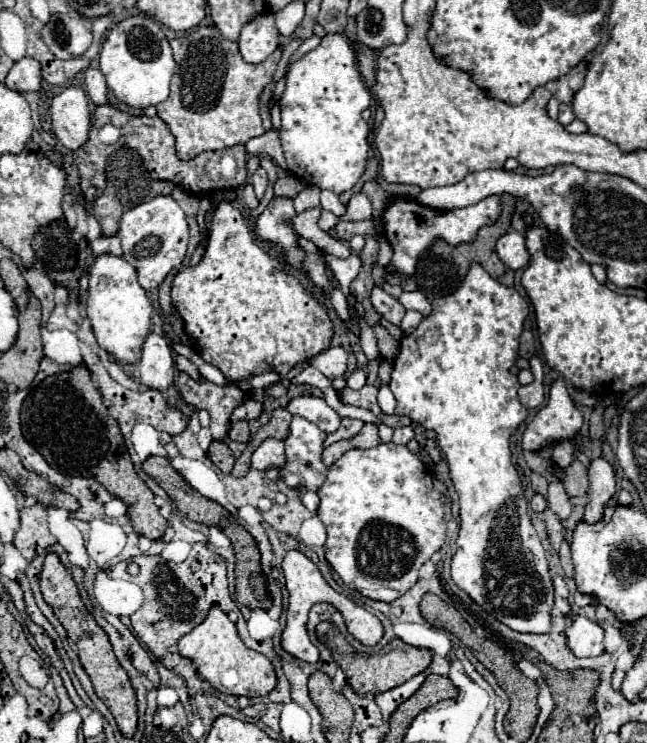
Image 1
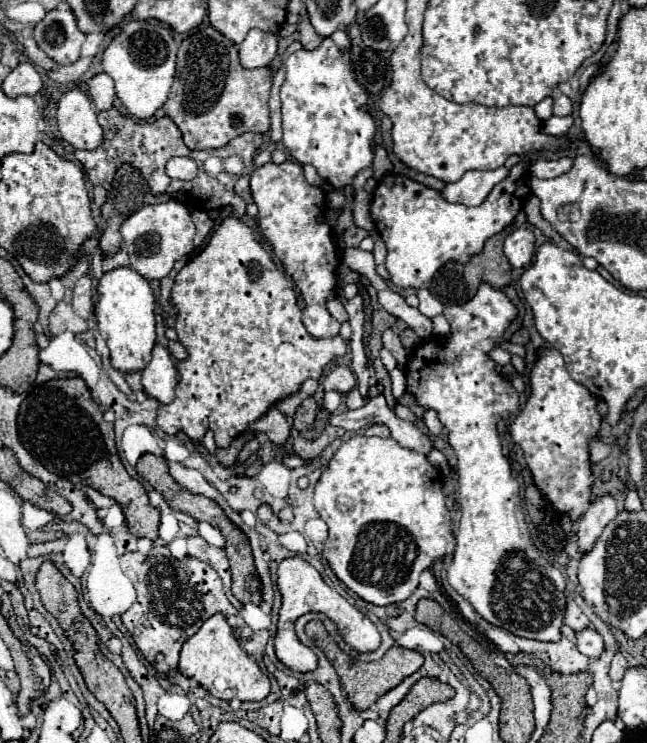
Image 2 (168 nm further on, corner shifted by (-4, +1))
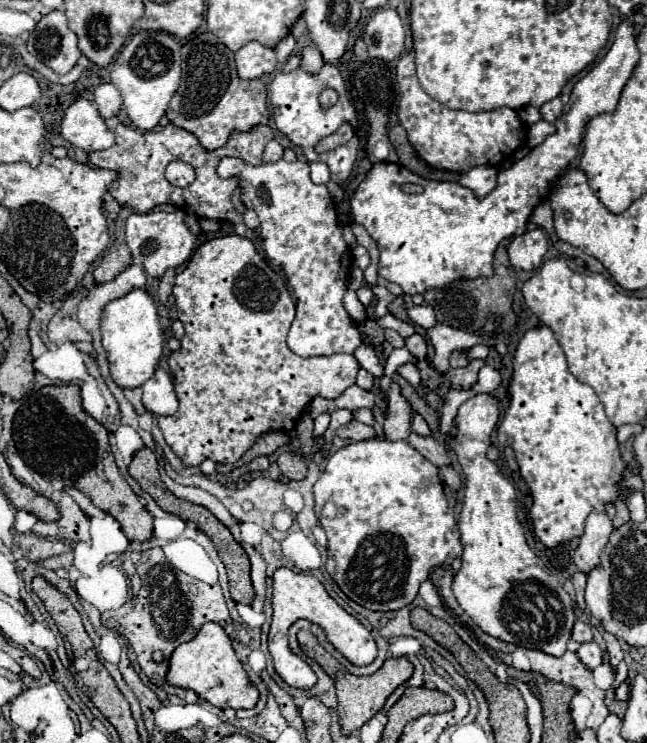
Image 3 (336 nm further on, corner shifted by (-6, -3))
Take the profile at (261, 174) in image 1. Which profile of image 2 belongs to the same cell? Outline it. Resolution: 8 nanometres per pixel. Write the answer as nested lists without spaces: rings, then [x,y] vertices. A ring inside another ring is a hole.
[[[286,160],[282,164],[268,162],[256,168],[250,176],[250,192],[258,206],[258,224],[262,234],[272,244],[274,254],[282,262],[286,274],[296,282],[304,300],[302,324],[314,338],[338,336],[340,322],[326,308],[326,302],[336,296],[336,266],[340,262],[332,228],[324,220],[320,224],[320,216],[326,212],[326,192],[306,184],[302,166],[294,160]]]

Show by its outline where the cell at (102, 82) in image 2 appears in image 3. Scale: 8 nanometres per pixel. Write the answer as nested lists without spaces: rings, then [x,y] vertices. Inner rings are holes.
[[[108,82],[108,84],[100,84],[96,90],[94,90],[94,102],[98,106],[98,112],[102,118],[112,118],[118,114],[120,106],[122,106],[122,98],[120,98],[120,92],[118,88]]]

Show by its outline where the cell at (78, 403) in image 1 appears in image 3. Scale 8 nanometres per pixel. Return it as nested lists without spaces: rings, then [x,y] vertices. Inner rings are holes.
[[[74,384],[44,386],[42,390],[26,396],[22,400],[20,410],[16,412],[16,418],[14,418],[14,442],[16,442],[16,448],[20,448],[20,456],[24,456],[24,460],[28,460],[30,468],[36,468],[36,472],[40,472],[44,478],[48,478],[52,482],[60,480],[64,486],[78,488],[80,492],[84,492],[92,500],[92,504],[96,508],[112,514],[122,524],[122,530],[128,536],[128,540],[146,542],[146,540],[152,538],[154,518],[140,504],[134,490],[122,478],[122,474],[120,474],[120,470],[118,470],[118,466],[112,458],[112,452],[110,452],[108,430],[100,422],[96,422],[88,412],[84,412],[80,386],[74,386]]]

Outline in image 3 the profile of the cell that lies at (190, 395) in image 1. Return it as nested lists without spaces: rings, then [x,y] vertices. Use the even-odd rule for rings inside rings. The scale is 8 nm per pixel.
[[[228,234],[228,236],[218,236],[218,238],[212,238],[208,240],[206,244],[202,244],[198,248],[198,252],[190,258],[188,266],[184,268],[184,272],[180,272],[176,276],[176,282],[174,282],[174,290],[172,290],[174,298],[176,298],[176,308],[178,308],[178,320],[184,324],[184,336],[180,340],[182,348],[178,352],[172,352],[170,354],[170,372],[174,376],[174,388],[176,388],[176,394],[178,394],[178,400],[180,400],[180,408],[176,414],[172,416],[164,416],[164,418],[158,418],[158,424],[160,424],[160,430],[168,442],[168,446],[180,456],[180,460],[184,462],[184,466],[200,466],[200,462],[204,462],[206,458],[214,460],[214,462],[222,462],[222,464],[232,464],[236,462],[264,432],[268,430],[276,430],[276,432],[288,432],[296,426],[302,410],[306,408],[306,404],[314,398],[314,396],[324,396],[324,398],[336,398],[340,396],[340,392],[344,392],[344,388],[352,386],[356,382],[356,368],[358,368],[358,362],[352,354],[330,354],[330,356],[316,356],[316,358],[302,358],[298,354],[294,354],[288,346],[286,346],[286,334],[290,330],[290,324],[294,320],[294,312],[296,312],[296,302],[294,298],[290,296],[284,280],[280,274],[276,274],[268,264],[266,260],[262,260],[256,252],[256,246],[252,240],[244,238],[244,236],[238,236],[238,234]]]

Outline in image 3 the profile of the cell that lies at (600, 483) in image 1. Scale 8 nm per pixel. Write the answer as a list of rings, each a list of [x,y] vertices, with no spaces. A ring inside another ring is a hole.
[[[594,512],[586,518],[584,534],[580,536],[580,544],[574,552],[574,564],[582,572],[590,572],[600,564],[600,552],[604,550],[612,530],[612,518],[606,512]]]

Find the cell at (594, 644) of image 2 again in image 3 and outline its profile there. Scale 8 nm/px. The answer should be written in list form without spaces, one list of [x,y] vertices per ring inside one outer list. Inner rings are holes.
[[[584,642],[580,648],[578,648],[578,658],[584,662],[586,668],[594,670],[596,666],[602,664],[602,650],[596,642]]]

